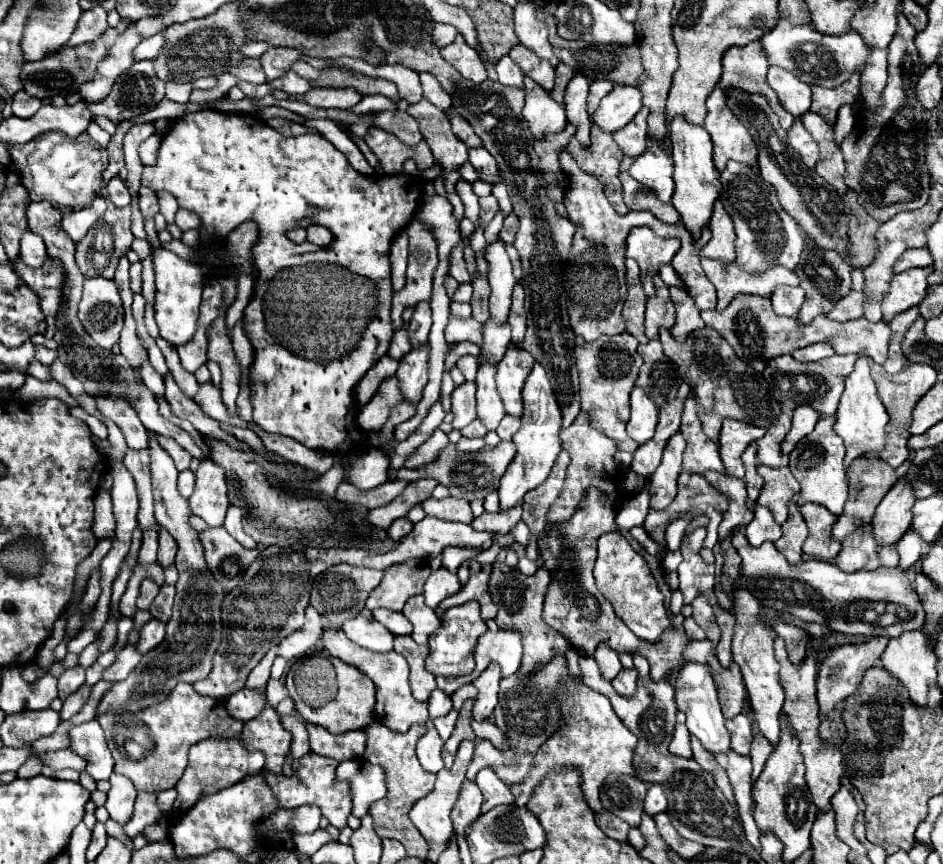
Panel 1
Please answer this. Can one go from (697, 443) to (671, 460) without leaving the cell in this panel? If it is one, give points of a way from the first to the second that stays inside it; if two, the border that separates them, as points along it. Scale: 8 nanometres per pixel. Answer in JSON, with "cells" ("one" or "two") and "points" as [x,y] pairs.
{"cells":"two","points":[[679,430],[682,432],[685,442],[687,443],[686,450],[683,456],[683,470]]}

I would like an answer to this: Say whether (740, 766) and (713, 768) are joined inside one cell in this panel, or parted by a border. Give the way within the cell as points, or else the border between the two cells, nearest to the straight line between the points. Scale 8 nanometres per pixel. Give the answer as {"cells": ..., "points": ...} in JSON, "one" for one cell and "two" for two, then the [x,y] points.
{"cells":"two","points":[[715,756],[716,761],[726,770],[726,773],[728,774],[729,782],[733,789],[733,798],[735,799],[735,804]]}

